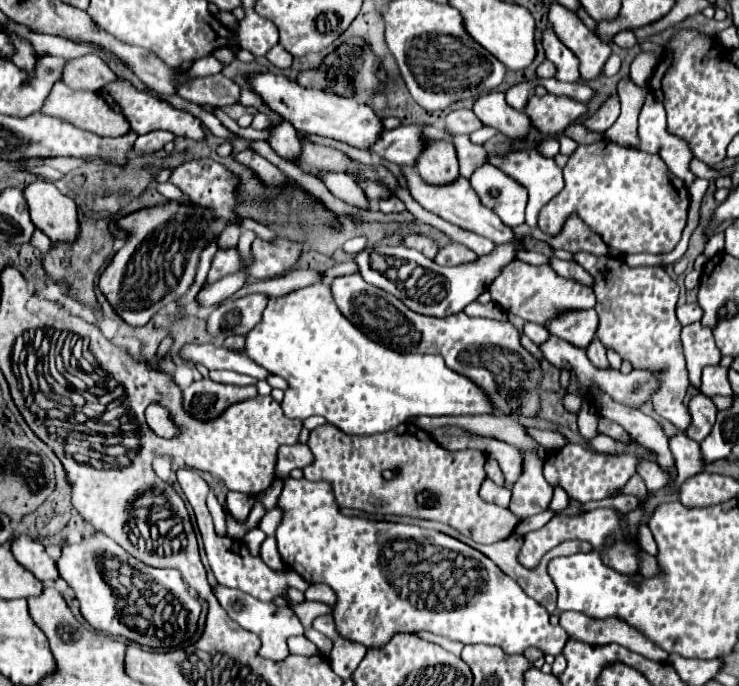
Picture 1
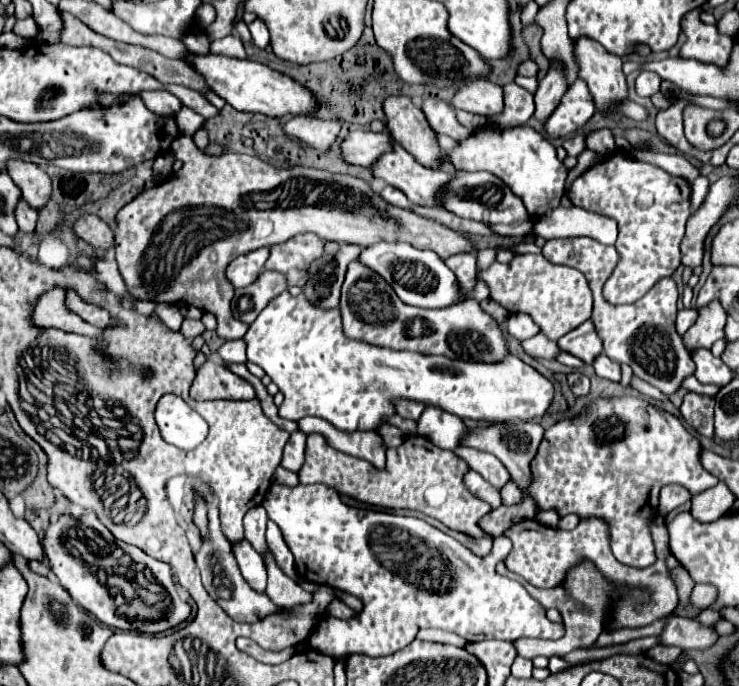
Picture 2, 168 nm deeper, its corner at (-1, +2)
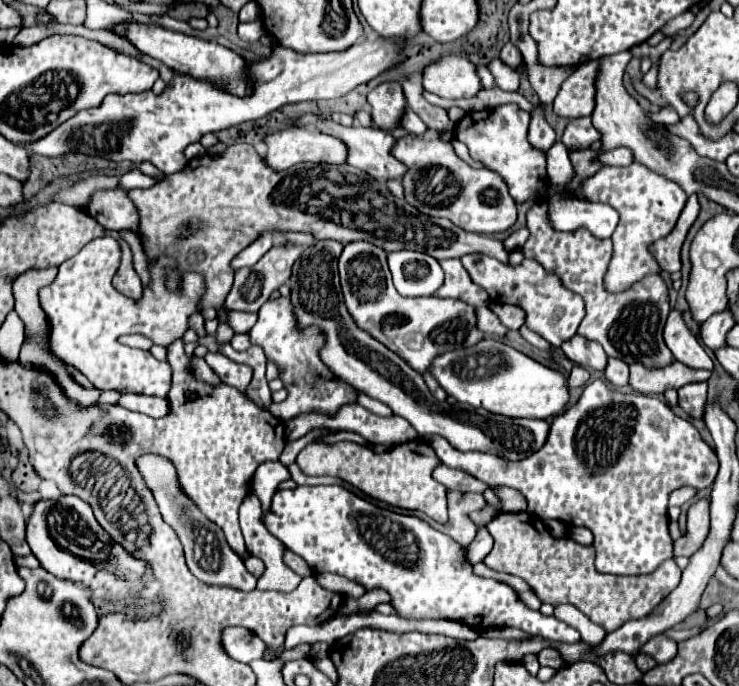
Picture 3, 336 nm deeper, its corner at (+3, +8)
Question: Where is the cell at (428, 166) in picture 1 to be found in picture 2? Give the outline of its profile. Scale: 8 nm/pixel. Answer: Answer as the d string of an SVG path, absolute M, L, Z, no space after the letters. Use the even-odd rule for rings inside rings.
M389 96L383 102L383 112L387 124L385 130L395 142L411 152L417 162L431 168L443 168L435 132L429 128L421 108L413 106L407 96Z

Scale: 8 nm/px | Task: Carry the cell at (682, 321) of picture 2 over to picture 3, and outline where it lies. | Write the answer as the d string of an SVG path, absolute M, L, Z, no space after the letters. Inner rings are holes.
M671 310L667 324L665 324L665 342L673 352L675 360L683 362L689 368L703 368L713 370L713 360L699 344L699 340L687 328L679 310Z

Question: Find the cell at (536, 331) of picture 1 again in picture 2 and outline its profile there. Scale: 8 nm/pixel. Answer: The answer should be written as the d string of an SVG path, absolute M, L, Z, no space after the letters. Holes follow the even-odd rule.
M511 314L507 318L507 332L509 336L517 340L525 340L527 336L533 336L539 332L539 328L533 324L533 320L525 314Z

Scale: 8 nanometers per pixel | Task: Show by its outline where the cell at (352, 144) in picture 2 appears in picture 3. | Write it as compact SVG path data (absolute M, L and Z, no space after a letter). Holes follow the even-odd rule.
M291 128L291 130L281 130L275 134L269 134L265 138L265 144L269 148L265 154L265 162L275 170L285 170L299 162L345 164L345 142L341 142L339 138L333 138L331 134L321 134L311 128Z

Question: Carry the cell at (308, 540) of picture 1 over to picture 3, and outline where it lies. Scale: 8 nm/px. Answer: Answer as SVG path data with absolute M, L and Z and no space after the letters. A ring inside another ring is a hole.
M297 486L295 490L277 490L271 502L271 510L265 516L265 526L273 536L277 536L285 544L285 548L301 556L315 576L331 572L361 584L365 590L385 590L391 596L391 606L397 610L399 618L451 620L467 624L477 632L485 632L487 628L511 626L527 634L543 636L565 644L581 640L579 632L569 624L557 620L555 616L545 616L539 610L527 608L521 602L519 594L505 582L477 576L473 572L473 564L469 564L465 556L465 548L453 542L453 538L449 538L447 534L431 528L425 520L417 516L379 508L341 486Z

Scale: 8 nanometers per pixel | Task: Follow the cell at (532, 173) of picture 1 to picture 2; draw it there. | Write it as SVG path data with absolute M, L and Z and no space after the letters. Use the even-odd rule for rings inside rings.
M483 126L475 130L469 138L461 140L457 148L451 150L451 162L457 170L467 172L491 172L501 178L513 194L517 194L531 218L543 216L549 208L557 208L565 194L567 168L555 156L555 146L547 142L539 132L531 126L515 126L515 128L495 128Z

